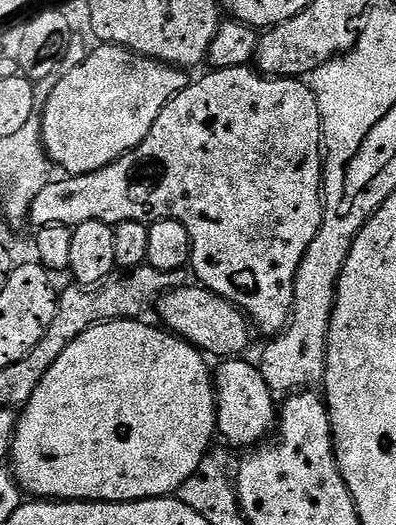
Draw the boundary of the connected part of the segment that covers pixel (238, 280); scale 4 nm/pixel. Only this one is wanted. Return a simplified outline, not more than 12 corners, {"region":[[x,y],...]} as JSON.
{"region":[[192,80],[50,225],[179,221],[190,268],[282,334],[323,226],[306,80]]}

